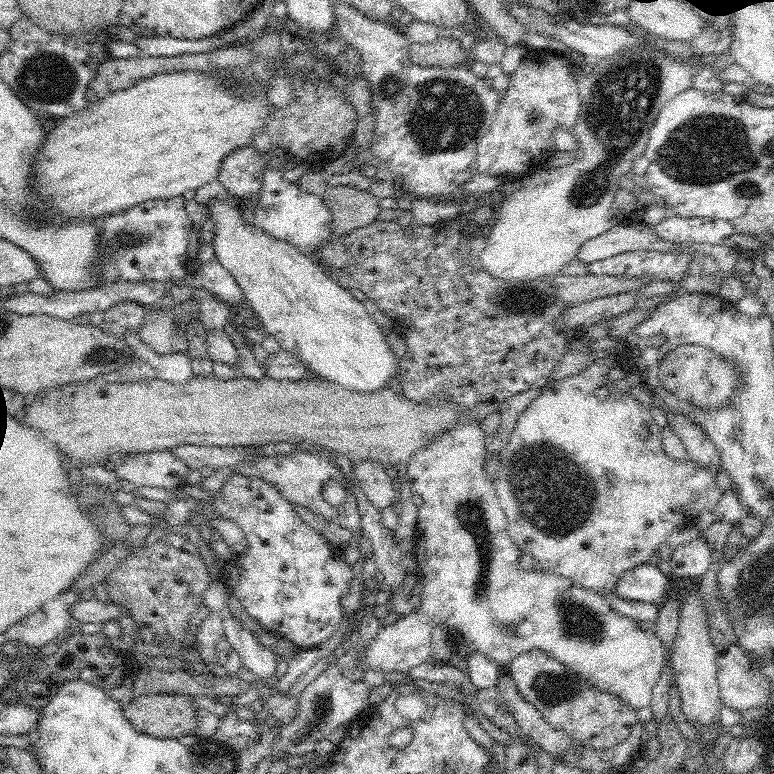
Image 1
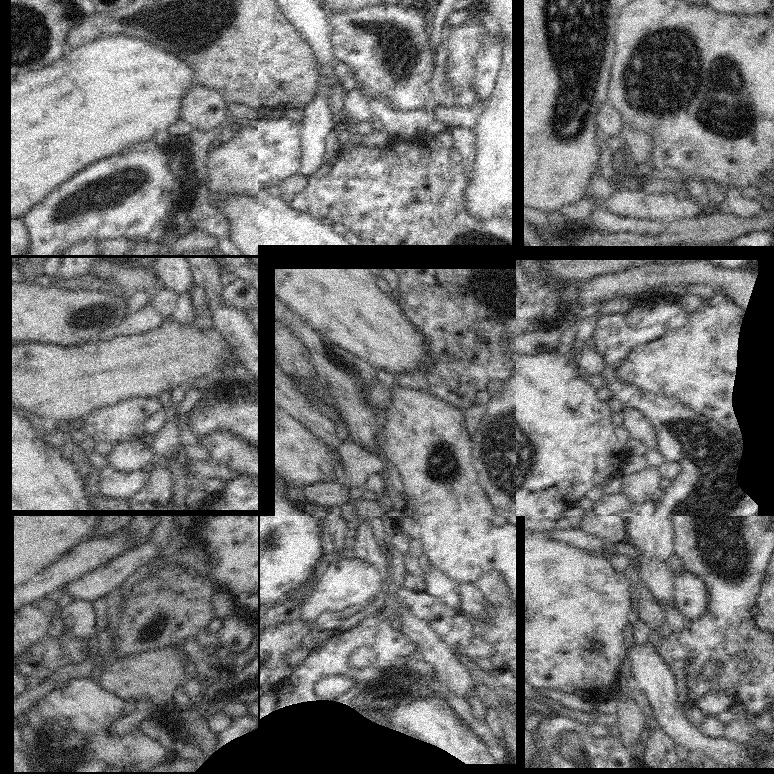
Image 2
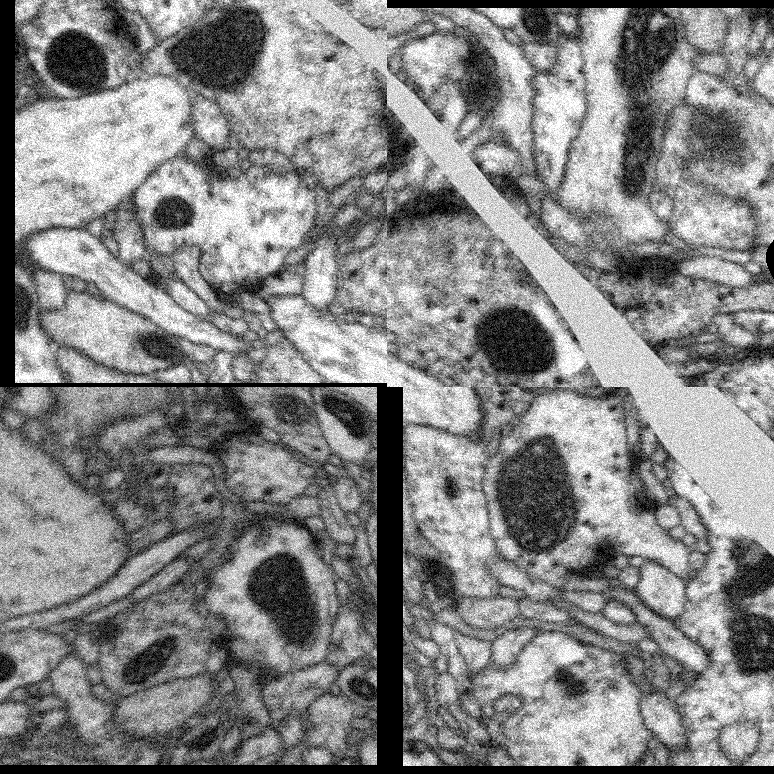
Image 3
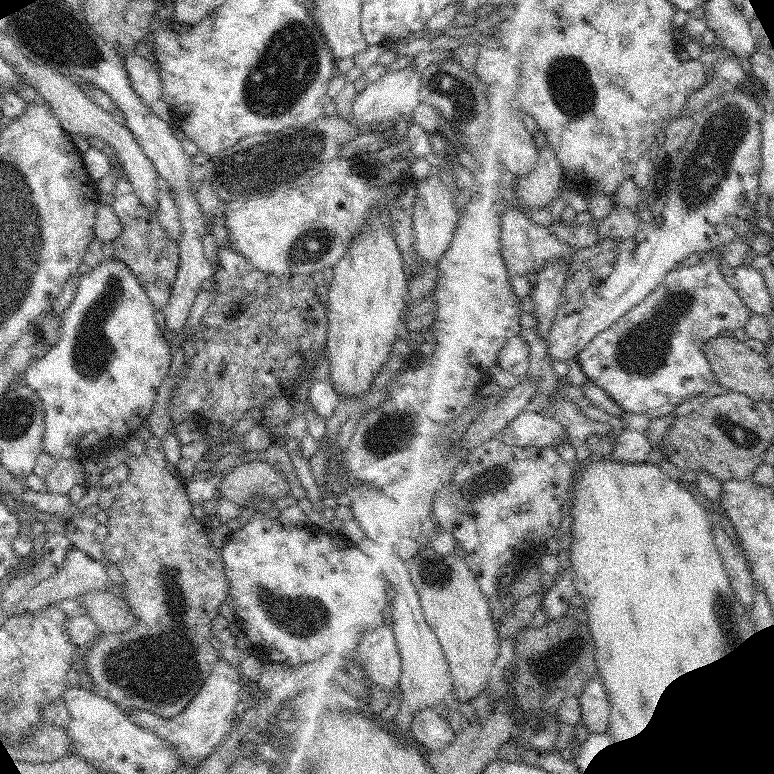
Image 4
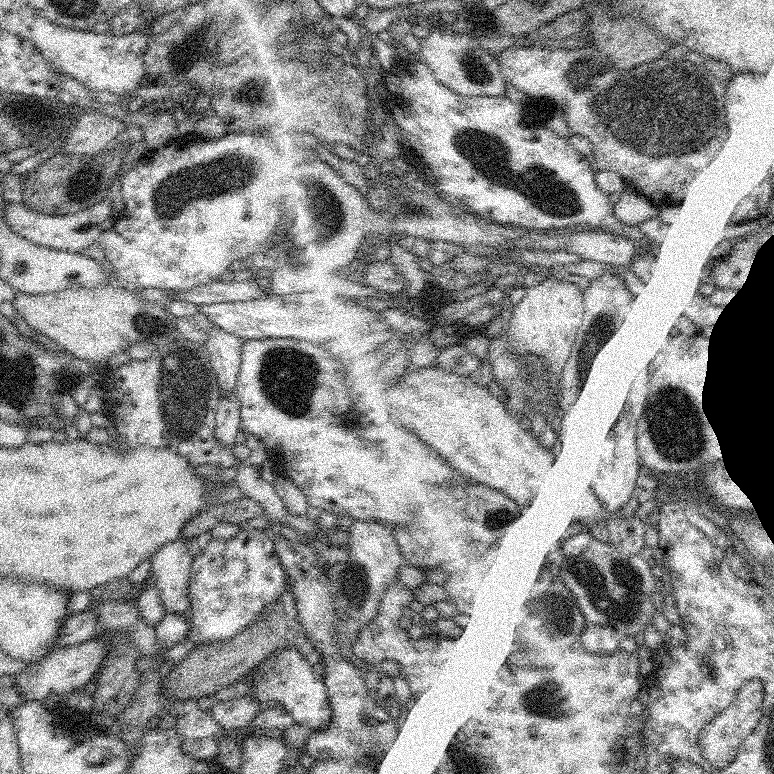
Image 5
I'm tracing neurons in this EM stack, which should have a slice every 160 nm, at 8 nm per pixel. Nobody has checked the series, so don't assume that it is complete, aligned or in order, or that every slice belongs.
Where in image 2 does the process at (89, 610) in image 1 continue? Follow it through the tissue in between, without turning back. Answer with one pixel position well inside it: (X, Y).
(90, 587)

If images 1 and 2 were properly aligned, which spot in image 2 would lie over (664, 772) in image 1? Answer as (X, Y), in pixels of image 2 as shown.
(640, 696)

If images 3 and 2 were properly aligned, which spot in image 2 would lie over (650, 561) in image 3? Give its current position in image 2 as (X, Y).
(612, 489)

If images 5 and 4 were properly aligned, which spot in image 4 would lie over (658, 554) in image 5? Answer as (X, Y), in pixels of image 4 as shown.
(403, 35)

